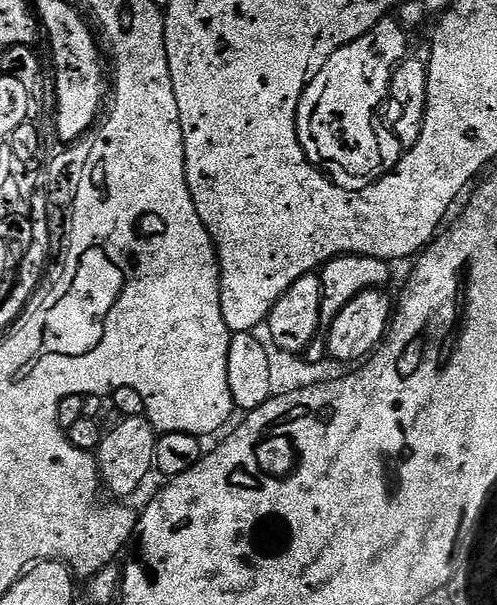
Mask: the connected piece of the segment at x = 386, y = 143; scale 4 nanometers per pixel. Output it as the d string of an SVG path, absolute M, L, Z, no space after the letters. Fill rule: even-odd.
M384 18L380 20L371 31L367 32L361 38L357 38L353 42L341 46L336 52L333 52L329 58L329 62L325 62L325 66L321 66L321 70L317 75L307 83L307 88L303 92L303 97L299 103L299 109L297 110L297 134L299 135L301 146L305 150L305 154L309 158L309 162L314 164L320 172L330 176L331 180L338 188L344 188L350 192L359 192L363 188L368 188L370 184L380 180L382 176L387 176L399 165L401 147L398 139L390 132L386 124L384 124L377 115L380 111L380 105L387 97L388 88L391 84L392 72L394 72L409 56L409 51L407 51L407 32L397 21L391 19L392 18Z

